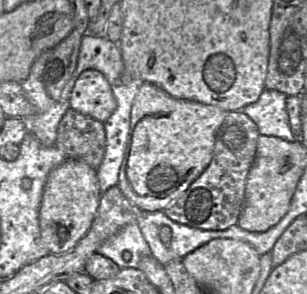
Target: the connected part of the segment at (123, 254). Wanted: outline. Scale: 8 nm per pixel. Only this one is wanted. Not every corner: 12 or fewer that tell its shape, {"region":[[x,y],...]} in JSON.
{"region":[[137,222],[97,250],[119,268],[138,268],[152,255]]}

